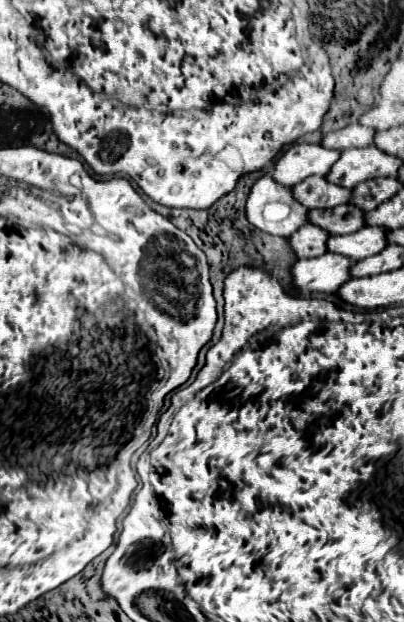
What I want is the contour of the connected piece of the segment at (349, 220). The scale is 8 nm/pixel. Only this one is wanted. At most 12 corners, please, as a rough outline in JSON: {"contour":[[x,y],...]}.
{"contour":[[337,205],[307,211],[307,223],[329,235],[363,227],[363,211]]}

